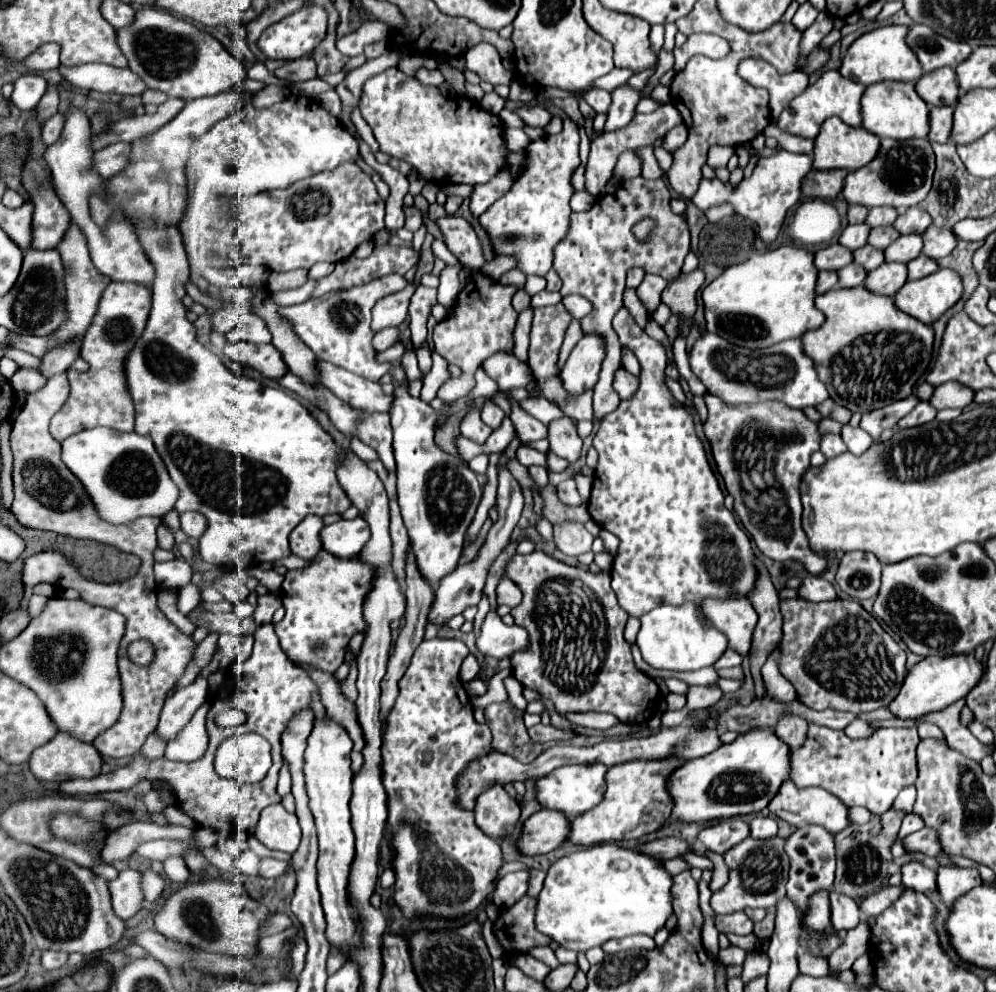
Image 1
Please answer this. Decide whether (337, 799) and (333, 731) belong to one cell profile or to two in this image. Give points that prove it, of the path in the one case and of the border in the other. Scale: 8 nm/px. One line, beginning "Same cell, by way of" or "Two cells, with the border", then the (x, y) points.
Same cell, by way of (330, 765)

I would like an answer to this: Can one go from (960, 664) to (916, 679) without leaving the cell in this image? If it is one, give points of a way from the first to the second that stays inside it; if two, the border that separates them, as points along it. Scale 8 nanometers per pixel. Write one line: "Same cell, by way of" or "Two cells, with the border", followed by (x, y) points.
Same cell, by way of (954, 678), (918, 681)

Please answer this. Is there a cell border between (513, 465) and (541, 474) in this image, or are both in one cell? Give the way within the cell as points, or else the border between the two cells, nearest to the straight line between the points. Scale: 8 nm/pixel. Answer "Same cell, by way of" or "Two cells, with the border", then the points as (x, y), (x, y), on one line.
Two cells, with the border (528, 468), (530, 477), (535, 482), (536, 487)

